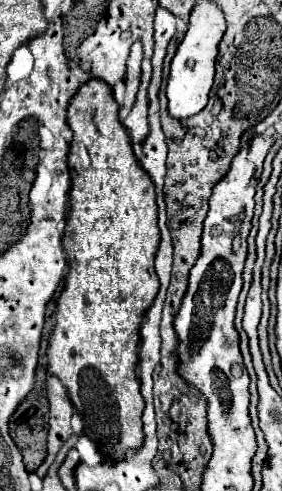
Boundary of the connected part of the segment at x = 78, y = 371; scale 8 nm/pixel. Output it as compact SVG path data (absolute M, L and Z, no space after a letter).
M99 79L95 81L89 81L87 85L83 85L79 89L79 93L71 99L69 103L69 113L67 113L67 121L69 121L69 127L73 131L73 141L71 141L71 151L69 151L69 169L71 169L71 213L67 217L67 227L65 227L65 235L63 235L63 247L65 247L65 253L67 253L67 261L69 261L69 275L65 279L65 289L57 301L57 321L55 321L55 329L53 329L53 335L51 335L51 341L49 341L49 349L47 349L47 359L49 359L49 373L59 377L61 383L67 387L67 393L69 393L69 399L71 403L75 405L77 413L81 415L83 419L83 433L93 441L97 443L97 449L103 453L103 457L111 463L117 463L121 461L123 457L127 457L129 453L137 451L141 445L143 445L143 421L141 421L141 413L143 413L143 407L145 407L145 401L141 397L141 391L139 391L139 377L137 377L137 363L139 363L139 329L141 329L141 321L145 317L145 311L151 307L155 295L157 295L157 289L159 289L159 279L157 279L157 273L155 273L155 267L153 267L153 261L155 261L155 255L157 255L157 249L159 249L159 239L161 239L161 231L157 227L157 195L155 195L155 185L153 181L149 179L149 175L145 173L145 169L141 169L141 165L137 163L135 155L133 155L133 149L131 149L131 143L129 143L129 135L125 131L125 127L121 125L119 117L119 105L117 101L113 99L113 93L107 85L103 85Z

